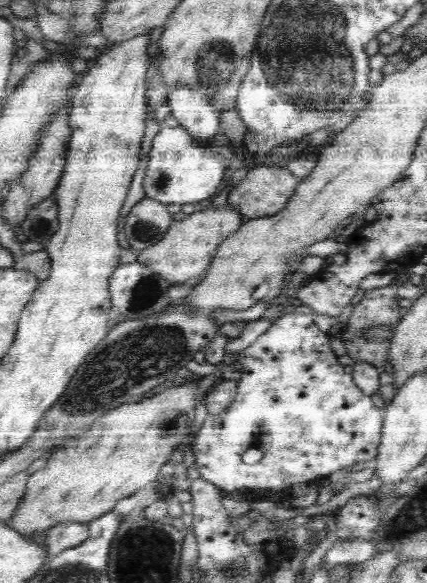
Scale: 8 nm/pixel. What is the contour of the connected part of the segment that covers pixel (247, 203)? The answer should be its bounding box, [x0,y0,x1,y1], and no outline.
[226,164,300,220]

